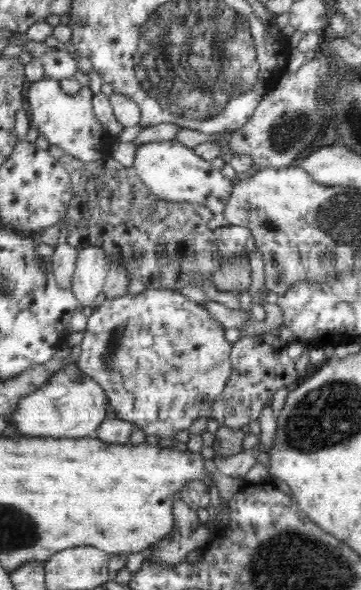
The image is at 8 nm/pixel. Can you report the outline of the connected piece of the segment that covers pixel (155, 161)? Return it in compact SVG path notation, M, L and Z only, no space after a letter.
M177 140L139 144L132 166L141 181L155 196L169 201L198 203L209 208L215 217L208 224L213 231L229 225L224 217L224 207L235 180L228 179L213 168L210 161L205 161L195 154L193 148L185 147Z

